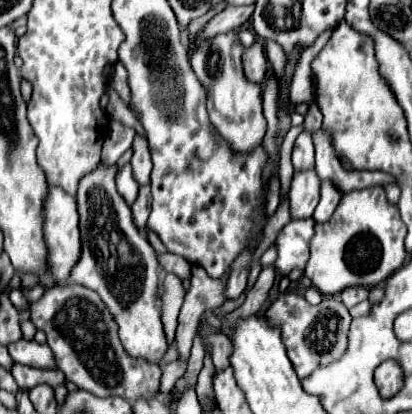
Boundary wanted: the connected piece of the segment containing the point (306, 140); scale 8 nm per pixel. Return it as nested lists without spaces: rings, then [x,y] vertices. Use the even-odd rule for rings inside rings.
[[[301,132],[297,136],[293,146],[293,166],[295,170],[305,170],[315,166],[315,150],[313,150],[311,132]]]

